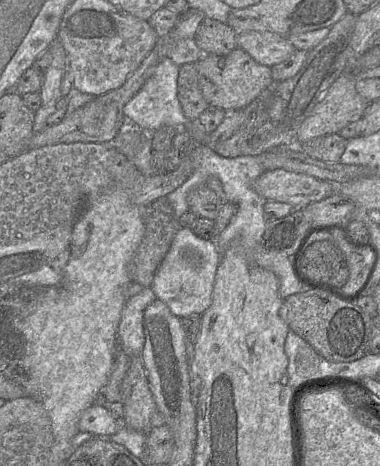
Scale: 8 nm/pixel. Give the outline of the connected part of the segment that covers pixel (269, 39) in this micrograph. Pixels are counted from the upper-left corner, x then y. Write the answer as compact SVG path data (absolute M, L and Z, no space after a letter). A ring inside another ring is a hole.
M269 31L239 33L237 46L257 63L269 67L283 62L296 50L285 37Z

